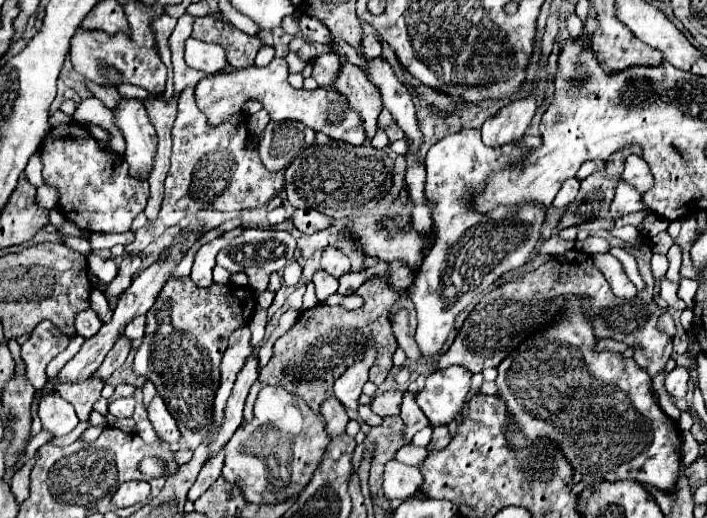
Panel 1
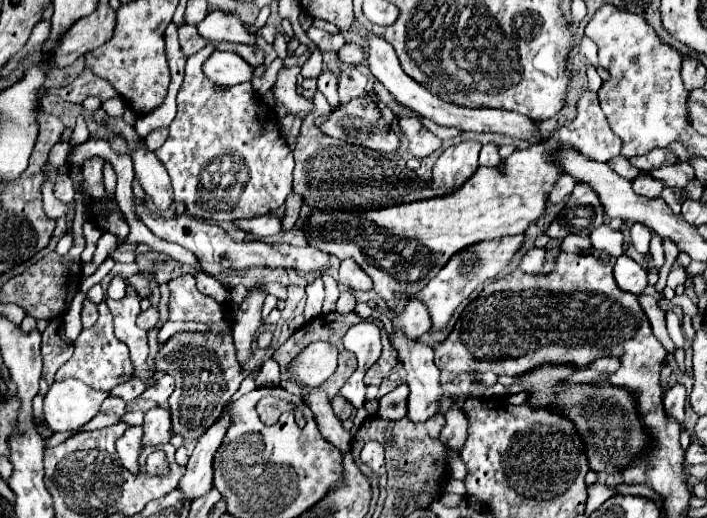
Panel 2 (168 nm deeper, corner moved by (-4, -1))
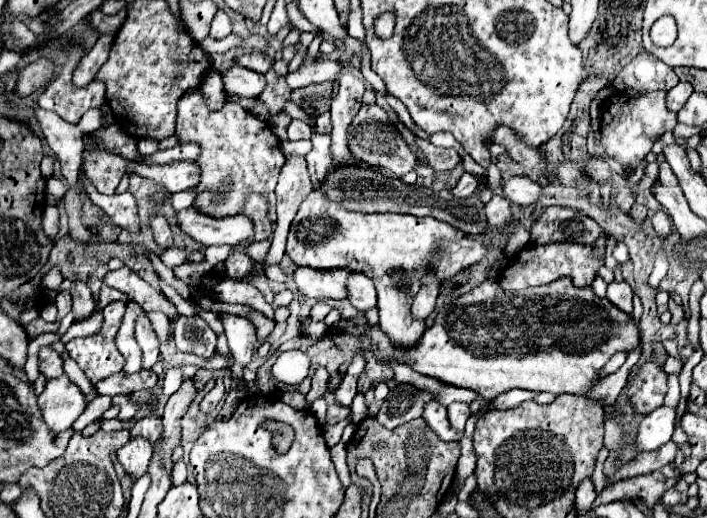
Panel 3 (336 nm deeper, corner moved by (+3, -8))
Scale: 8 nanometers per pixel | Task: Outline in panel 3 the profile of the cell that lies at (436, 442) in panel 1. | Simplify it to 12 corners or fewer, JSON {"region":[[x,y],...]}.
{"region":[[463,402],[447,406],[451,426],[461,432],[471,416]]}

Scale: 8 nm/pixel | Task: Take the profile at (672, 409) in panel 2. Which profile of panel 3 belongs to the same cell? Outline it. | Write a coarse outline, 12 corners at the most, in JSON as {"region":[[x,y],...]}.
{"region":[[661,406],[643,418],[635,446],[651,452],[673,436],[675,410]]}

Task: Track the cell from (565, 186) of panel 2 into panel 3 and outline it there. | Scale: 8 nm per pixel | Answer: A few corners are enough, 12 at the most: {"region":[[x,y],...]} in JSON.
{"region":[[527,176],[503,182],[503,196],[515,204],[535,204],[541,186]]}

